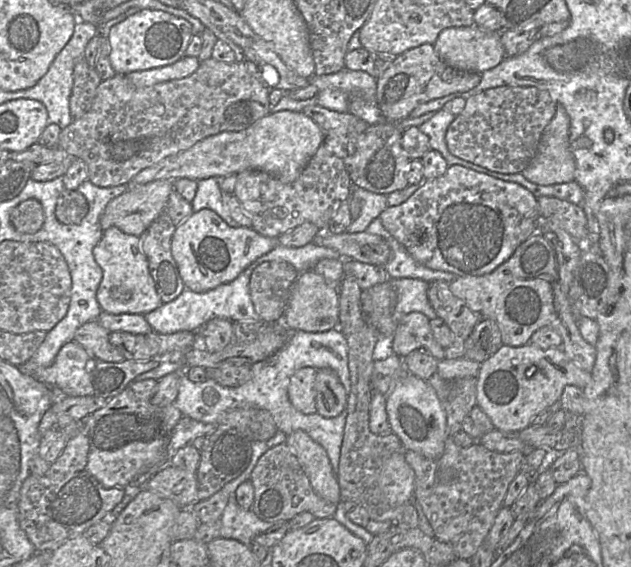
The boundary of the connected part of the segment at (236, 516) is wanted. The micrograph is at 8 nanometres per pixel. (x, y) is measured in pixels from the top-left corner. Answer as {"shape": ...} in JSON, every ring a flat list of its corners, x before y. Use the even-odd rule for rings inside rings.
{"shape":[[252,441,251,459,245,470,235,479,226,483,221,490,228,495,227,505,221,515,220,537,234,539,245,545,251,545,253,539,258,534,270,529,274,523,260,519,252,509,245,510,236,499,237,487,246,480,250,480,250,475,259,458,269,449,266,441]]}

